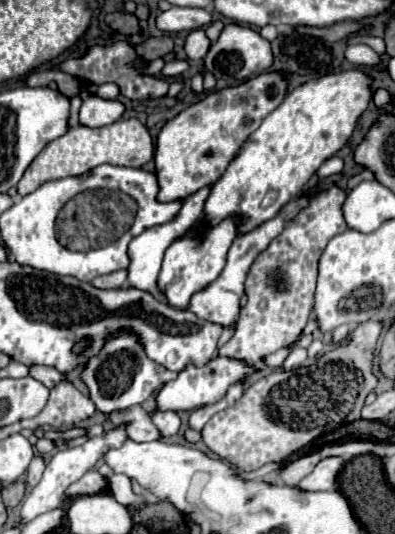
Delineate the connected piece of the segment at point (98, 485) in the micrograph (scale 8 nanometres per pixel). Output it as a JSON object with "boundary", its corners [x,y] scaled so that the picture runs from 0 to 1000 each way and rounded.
{"boundary":[[[241,878],[220,882],[200,901],[190,901],[170,916],[170,931],[200,931],[200,927],[241,927],[256,923],[271,912],[271,897],[256,893]]]}

